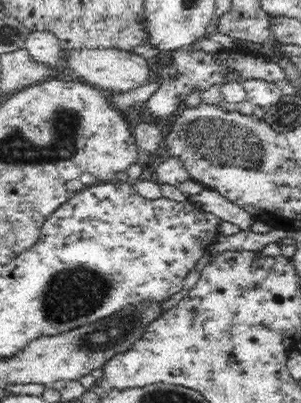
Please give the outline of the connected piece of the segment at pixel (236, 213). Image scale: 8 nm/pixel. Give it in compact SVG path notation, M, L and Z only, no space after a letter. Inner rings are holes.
M211 188L204 189L198 195L189 196L188 200L191 200L199 209L208 210L219 218L231 222L243 232L251 231L255 221L252 214L243 210L238 204L227 200L218 191L213 191Z

